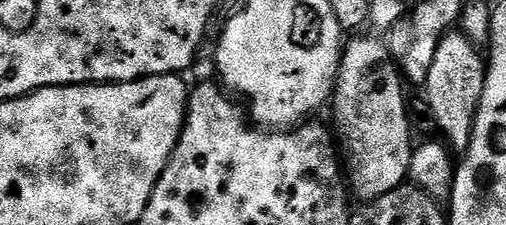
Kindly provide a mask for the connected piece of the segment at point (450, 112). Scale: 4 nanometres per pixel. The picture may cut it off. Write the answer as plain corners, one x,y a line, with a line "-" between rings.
461,33
443,35
436,51
436,61
432,61
432,69
428,73
424,90
430,102
430,111
438,118
438,127
442,130
441,138
455,152
465,153
474,133
474,118
477,117
488,63
483,52

